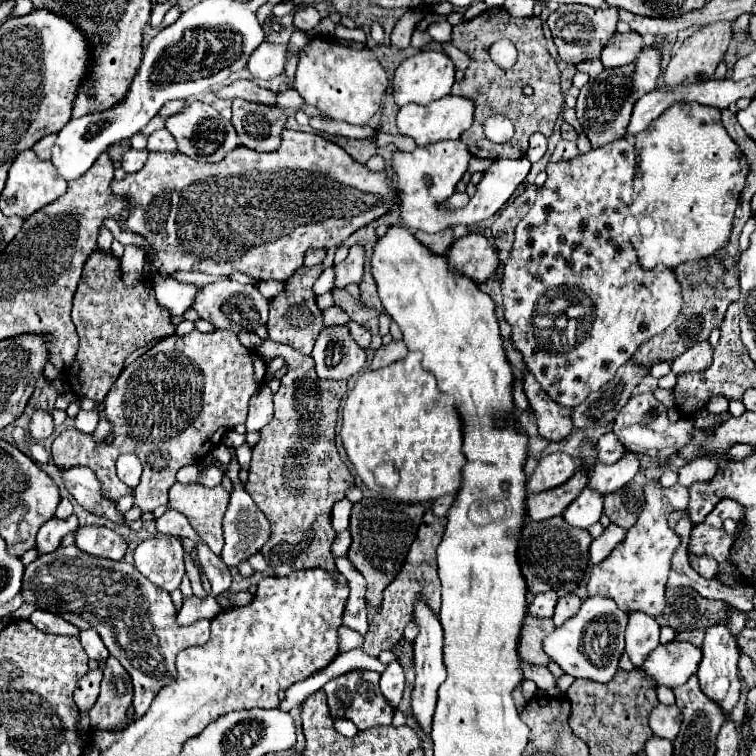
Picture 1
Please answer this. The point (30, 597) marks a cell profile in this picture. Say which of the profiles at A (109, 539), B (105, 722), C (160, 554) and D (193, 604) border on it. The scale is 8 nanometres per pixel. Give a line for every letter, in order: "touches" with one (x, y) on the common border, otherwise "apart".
A: touches (95, 555)
B: touches (128, 675)
C: touches (150, 580)
D: touches (184, 625)

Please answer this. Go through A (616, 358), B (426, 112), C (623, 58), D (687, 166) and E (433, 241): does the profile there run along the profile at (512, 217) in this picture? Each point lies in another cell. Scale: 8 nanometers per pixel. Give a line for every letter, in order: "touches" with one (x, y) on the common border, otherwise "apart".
A: touches (518, 222)
B: apart
C: apart
D: apart
E: apart

